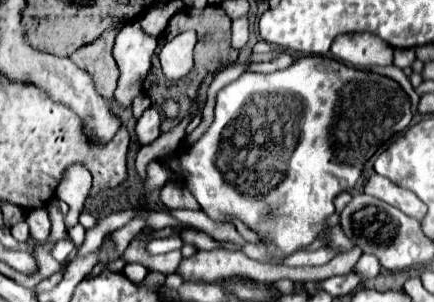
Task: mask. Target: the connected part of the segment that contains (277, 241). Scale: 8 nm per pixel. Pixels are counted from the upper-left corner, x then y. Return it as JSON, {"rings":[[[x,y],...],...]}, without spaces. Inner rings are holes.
{"rings":[[[301,56],[295,64],[291,64],[285,70],[277,70],[271,74],[253,74],[253,72],[245,72],[241,74],[235,82],[227,84],[225,88],[221,88],[217,92],[217,104],[215,104],[215,120],[211,124],[211,128],[203,134],[203,138],[199,142],[195,142],[189,152],[181,154],[181,170],[177,170],[177,174],[183,174],[189,178],[187,188],[191,190],[191,194],[197,198],[197,202],[203,206],[205,214],[209,214],[215,220],[229,220],[231,216],[241,218],[251,230],[259,232],[263,238],[267,238],[271,242],[269,252],[277,258],[285,258],[301,248],[305,248],[307,244],[311,244],[317,234],[325,228],[325,218],[331,216],[335,212],[333,206],[333,198],[341,192],[347,192],[355,186],[355,182],[359,180],[365,162],[395,134],[403,132],[409,124],[411,124],[413,112],[411,112],[411,100],[409,96],[403,92],[403,88],[387,78],[387,76],[379,76],[379,74],[371,74],[365,70],[357,70],[351,66],[341,64],[335,58],[329,56]]]}

